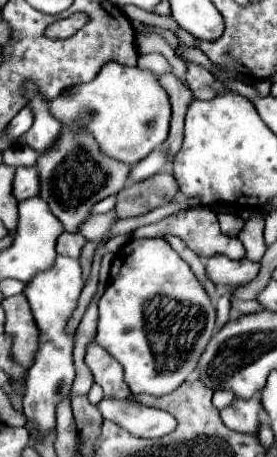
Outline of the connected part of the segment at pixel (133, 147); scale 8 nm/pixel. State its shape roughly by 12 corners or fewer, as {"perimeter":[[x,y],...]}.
{"perimeter":[[104,65],[52,99],[126,165],[162,145],[168,95],[152,71]]}

